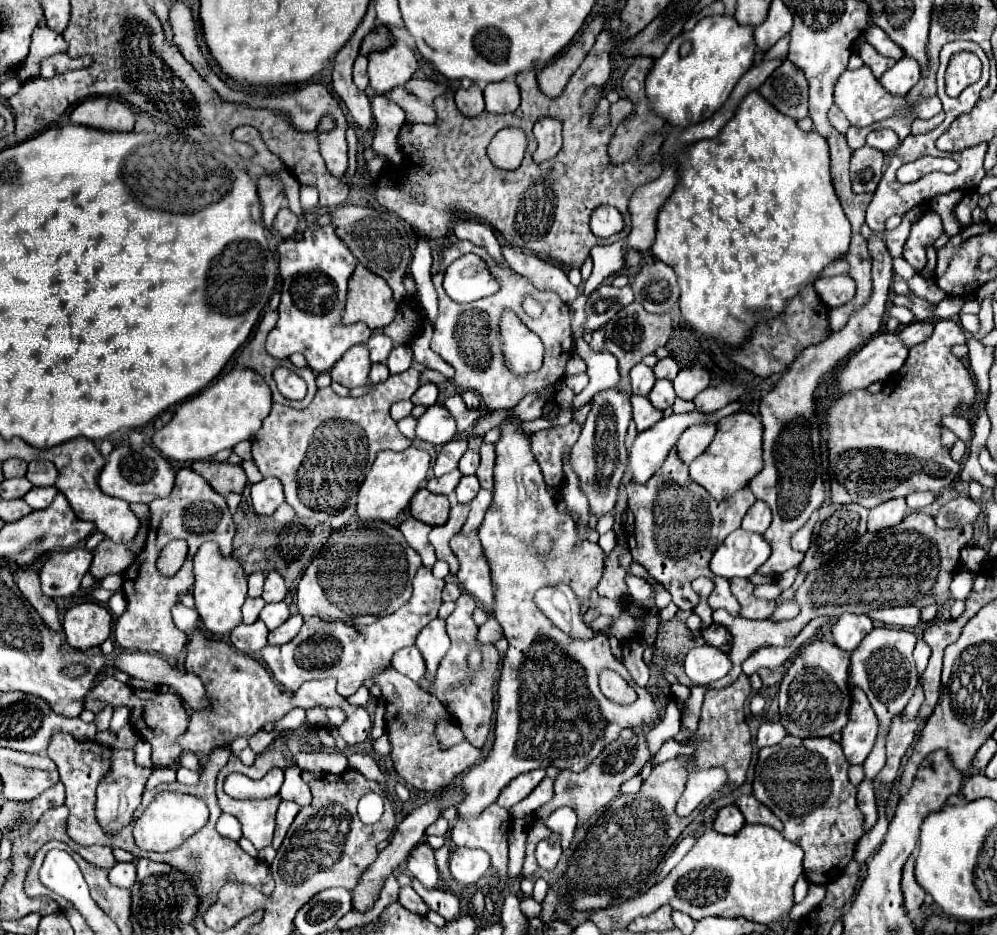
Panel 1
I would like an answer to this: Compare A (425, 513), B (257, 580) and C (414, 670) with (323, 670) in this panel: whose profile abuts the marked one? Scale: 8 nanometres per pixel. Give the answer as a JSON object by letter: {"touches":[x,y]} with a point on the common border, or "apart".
{"A":"apart","B":"apart","C":{"touches":[397,650]}}

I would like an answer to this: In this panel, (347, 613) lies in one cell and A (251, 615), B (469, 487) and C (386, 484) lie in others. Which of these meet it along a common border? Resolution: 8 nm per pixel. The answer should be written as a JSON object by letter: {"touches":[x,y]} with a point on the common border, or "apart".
{"A":"apart","B":"apart","C":{"touches":[374,519]}}

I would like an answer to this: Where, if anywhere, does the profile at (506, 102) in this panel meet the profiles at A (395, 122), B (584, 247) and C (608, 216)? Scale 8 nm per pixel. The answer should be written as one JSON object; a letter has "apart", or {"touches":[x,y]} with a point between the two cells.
{"A":"apart","B":{"touches":[512,111]},"C":"apart"}

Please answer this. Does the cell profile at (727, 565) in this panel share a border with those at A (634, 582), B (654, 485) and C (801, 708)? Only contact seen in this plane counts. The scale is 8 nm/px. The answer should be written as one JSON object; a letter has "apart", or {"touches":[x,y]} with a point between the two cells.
{"A":"apart","B":{"touches":[713,554]},"C":"apart"}

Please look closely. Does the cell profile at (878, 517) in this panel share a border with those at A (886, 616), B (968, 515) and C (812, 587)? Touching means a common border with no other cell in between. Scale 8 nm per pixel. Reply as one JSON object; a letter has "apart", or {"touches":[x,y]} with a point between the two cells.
{"A":"apart","B":"apart","C":{"touches":[889,526]}}

